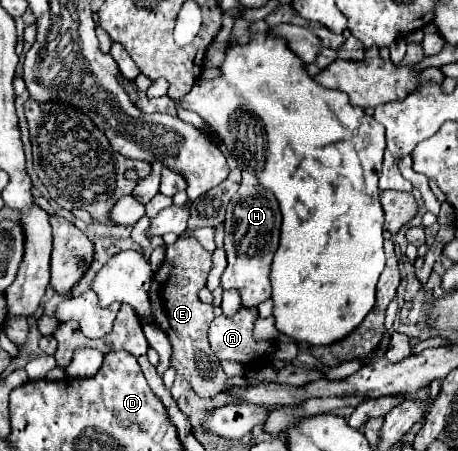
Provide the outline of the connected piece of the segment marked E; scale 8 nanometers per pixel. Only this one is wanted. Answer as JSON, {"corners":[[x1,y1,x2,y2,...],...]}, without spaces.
{"corners":[[179,237,173,245,167,247,165,261,159,271,153,275,153,285,149,291,153,305,153,323,157,323,169,337,173,345,171,365,181,377,189,381,193,391,201,399,211,399,219,393,231,391,233,387,245,389,245,377,227,377,221,369,219,359,211,353,207,329,213,321,213,307,199,301,197,291,205,287,207,273,211,269,211,253,205,251,193,237]]}

